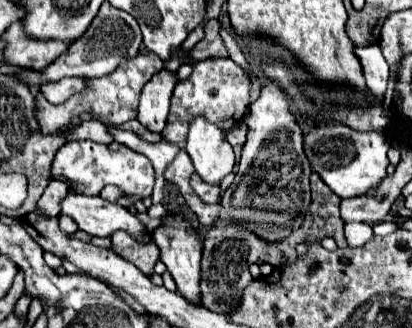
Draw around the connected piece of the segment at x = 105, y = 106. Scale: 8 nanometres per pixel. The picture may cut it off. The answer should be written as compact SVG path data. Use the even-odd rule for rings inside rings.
M141 47L141 55L137 55L135 59L129 59L129 63L125 63L123 67L117 67L117 71L113 71L111 75L99 77L99 79L91 79L89 83L89 91L83 91L81 95L73 95L73 99L61 103L61 105L53 105L49 103L43 93L39 91L35 95L35 117L39 121L39 129L43 135L55 133L61 127L65 127L65 123L69 125L73 117L81 117L85 113L89 113L93 119L97 121L107 121L113 125L121 125L125 121L131 121L137 117L137 103L139 103L139 95L143 85L157 73L163 69L163 61L151 53L149 49Z

